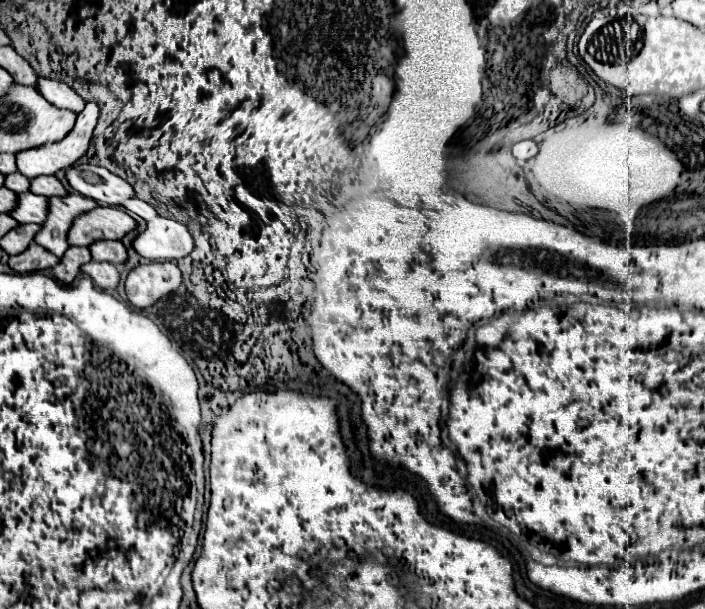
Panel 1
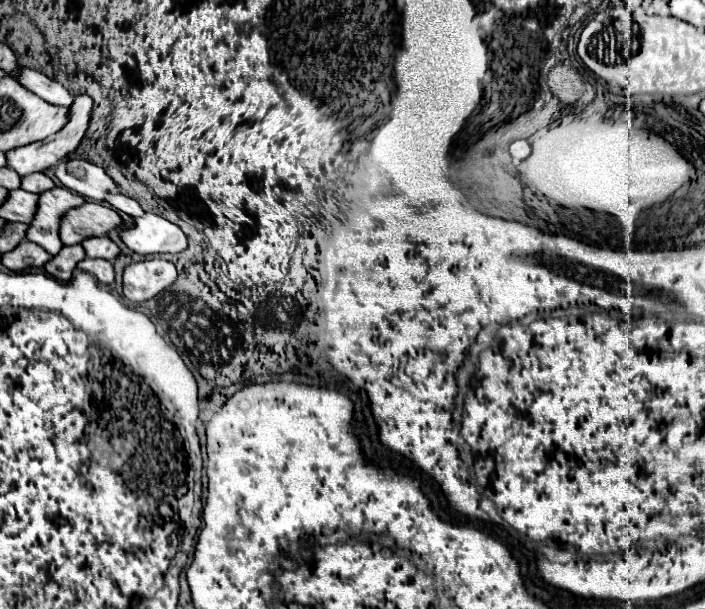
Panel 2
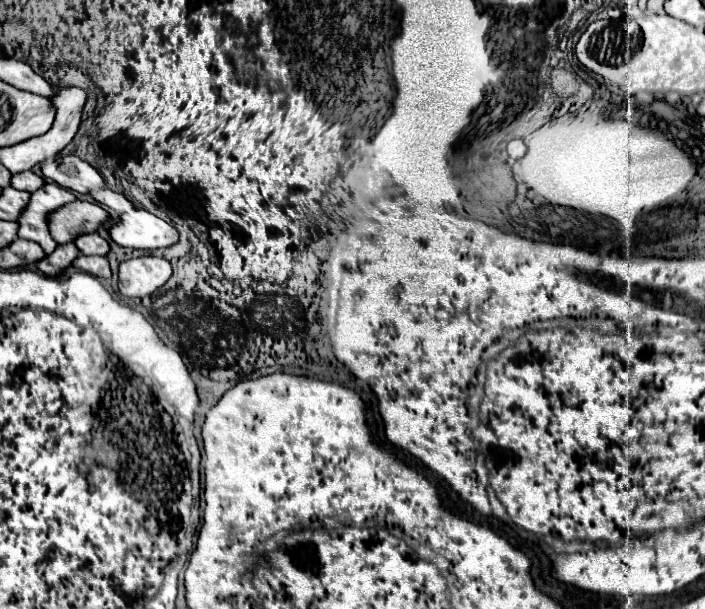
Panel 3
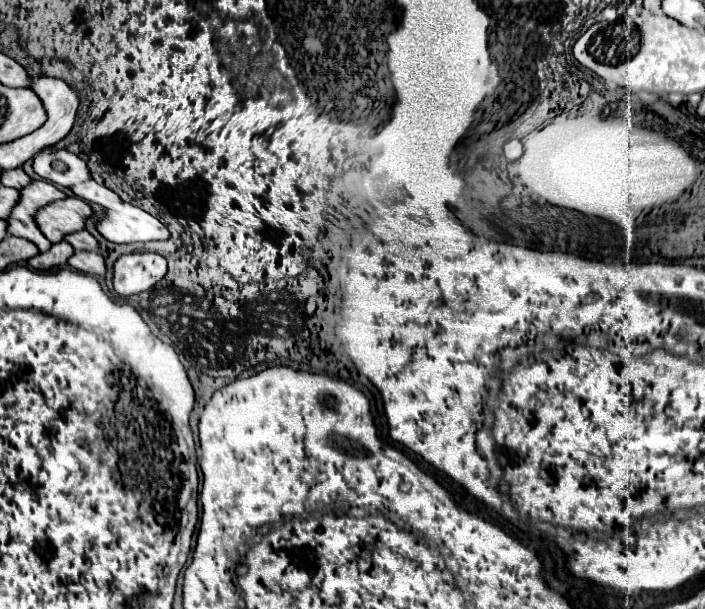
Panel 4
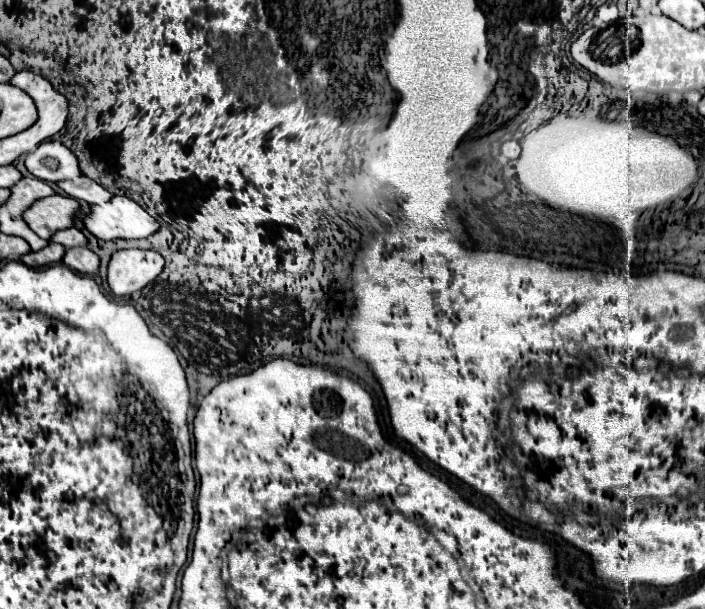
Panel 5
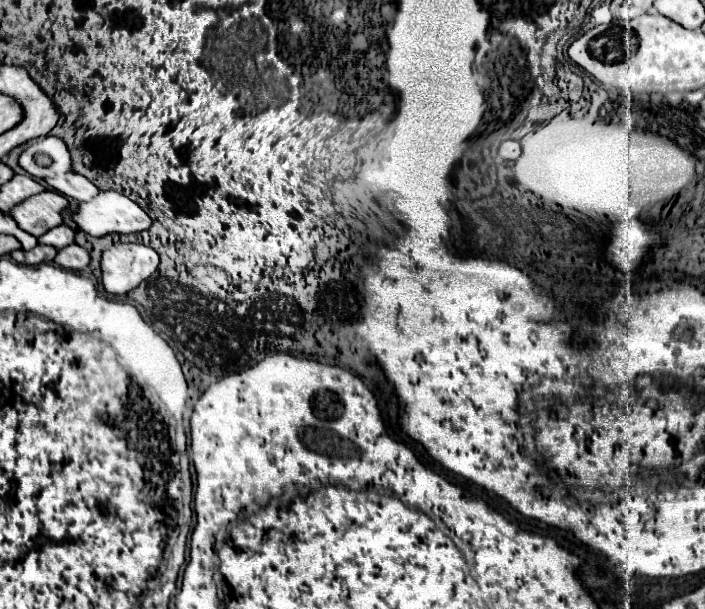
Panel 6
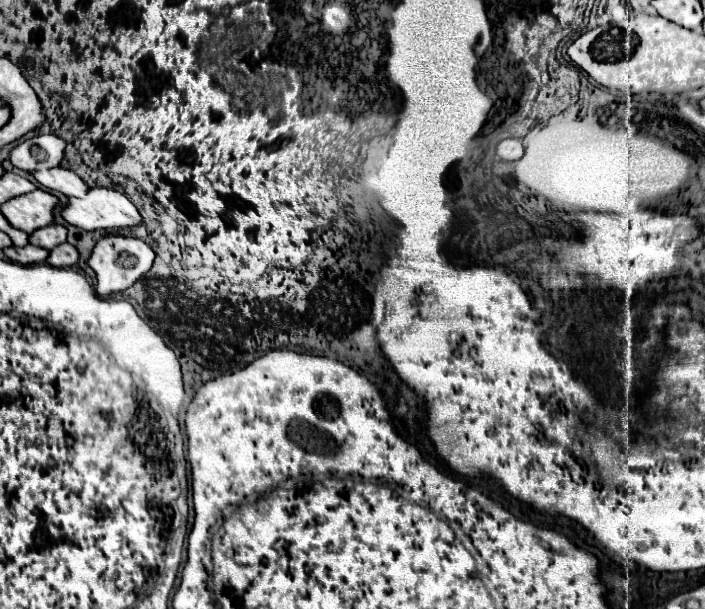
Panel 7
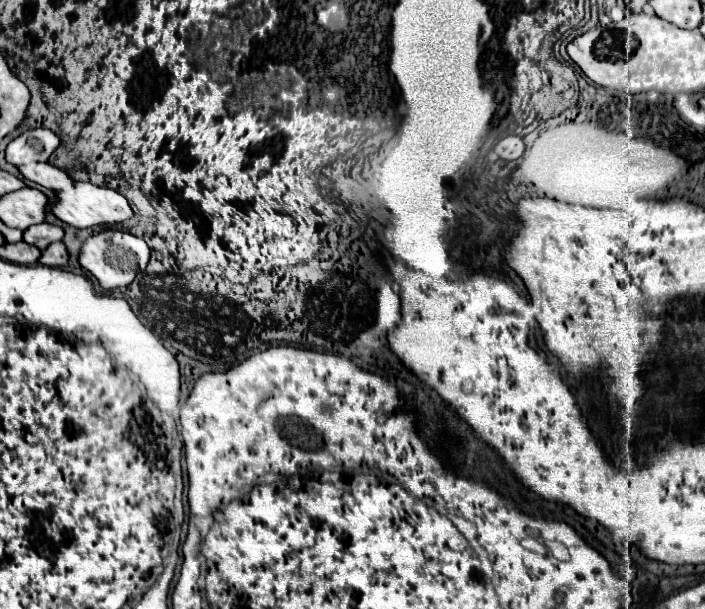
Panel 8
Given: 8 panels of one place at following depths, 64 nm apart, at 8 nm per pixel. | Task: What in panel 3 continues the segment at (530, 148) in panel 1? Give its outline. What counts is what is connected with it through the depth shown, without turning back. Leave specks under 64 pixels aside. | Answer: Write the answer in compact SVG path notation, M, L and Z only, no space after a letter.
M510 140L506 150L508 150L508 156L510 156L510 162L520 160L520 158L526 154L526 146L524 146L522 140Z

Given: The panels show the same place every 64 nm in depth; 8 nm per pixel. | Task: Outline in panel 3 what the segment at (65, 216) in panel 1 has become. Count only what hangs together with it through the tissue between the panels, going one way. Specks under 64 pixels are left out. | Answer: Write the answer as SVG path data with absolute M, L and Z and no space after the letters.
M46 182L44 188L30 192L28 208L24 208L24 212L20 212L20 220L16 220L18 238L32 240L40 244L46 254L50 254L56 248L56 242L48 232L48 214L72 200L76 200L76 196L54 182Z

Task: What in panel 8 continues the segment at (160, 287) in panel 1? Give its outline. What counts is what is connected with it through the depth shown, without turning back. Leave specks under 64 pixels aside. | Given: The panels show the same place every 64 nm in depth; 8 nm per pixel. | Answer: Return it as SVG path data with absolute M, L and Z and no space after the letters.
M102 230L94 236L90 236L78 254L78 264L88 270L104 290L114 290L120 286L128 286L138 272L142 272L146 268L150 260L150 248L146 246L146 242L130 232L124 230Z

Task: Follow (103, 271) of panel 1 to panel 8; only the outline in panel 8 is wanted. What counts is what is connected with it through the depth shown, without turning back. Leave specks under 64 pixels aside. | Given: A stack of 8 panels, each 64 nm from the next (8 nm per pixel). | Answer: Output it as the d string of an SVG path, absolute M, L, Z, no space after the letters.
M56 242L56 244L50 244L48 248L44 248L40 254L40 260L38 260L38 264L42 264L42 266L64 266L66 262L68 262L68 252L62 242Z

